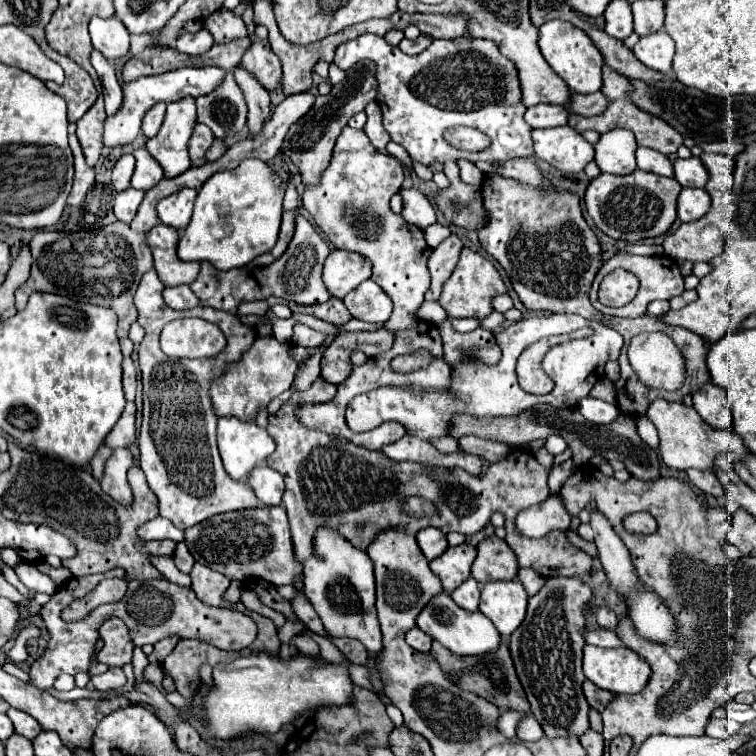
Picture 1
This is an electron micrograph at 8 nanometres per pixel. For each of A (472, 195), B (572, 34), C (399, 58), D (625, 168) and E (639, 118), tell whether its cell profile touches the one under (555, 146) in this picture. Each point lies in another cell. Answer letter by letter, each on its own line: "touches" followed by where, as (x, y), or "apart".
A: apart
B: apart
C: touches (532, 142)
D: touches (594, 152)
E: touches (574, 129)

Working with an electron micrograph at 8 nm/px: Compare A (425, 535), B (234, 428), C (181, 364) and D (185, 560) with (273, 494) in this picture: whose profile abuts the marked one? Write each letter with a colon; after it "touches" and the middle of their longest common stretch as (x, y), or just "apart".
A: apart
B: touches (253, 468)
C: touches (254, 493)
D: apart

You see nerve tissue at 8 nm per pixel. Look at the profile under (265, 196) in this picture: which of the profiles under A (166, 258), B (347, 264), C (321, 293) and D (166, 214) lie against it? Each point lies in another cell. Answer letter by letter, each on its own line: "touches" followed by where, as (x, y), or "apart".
A: touches (179, 256)
B: apart
C: touches (222, 269)
D: touches (192, 212)

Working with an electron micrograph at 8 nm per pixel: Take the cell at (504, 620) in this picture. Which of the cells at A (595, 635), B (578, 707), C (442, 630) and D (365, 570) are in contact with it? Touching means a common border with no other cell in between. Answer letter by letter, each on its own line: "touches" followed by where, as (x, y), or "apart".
A: apart
B: touches (523, 618)
C: touches (491, 622)
D: apart

